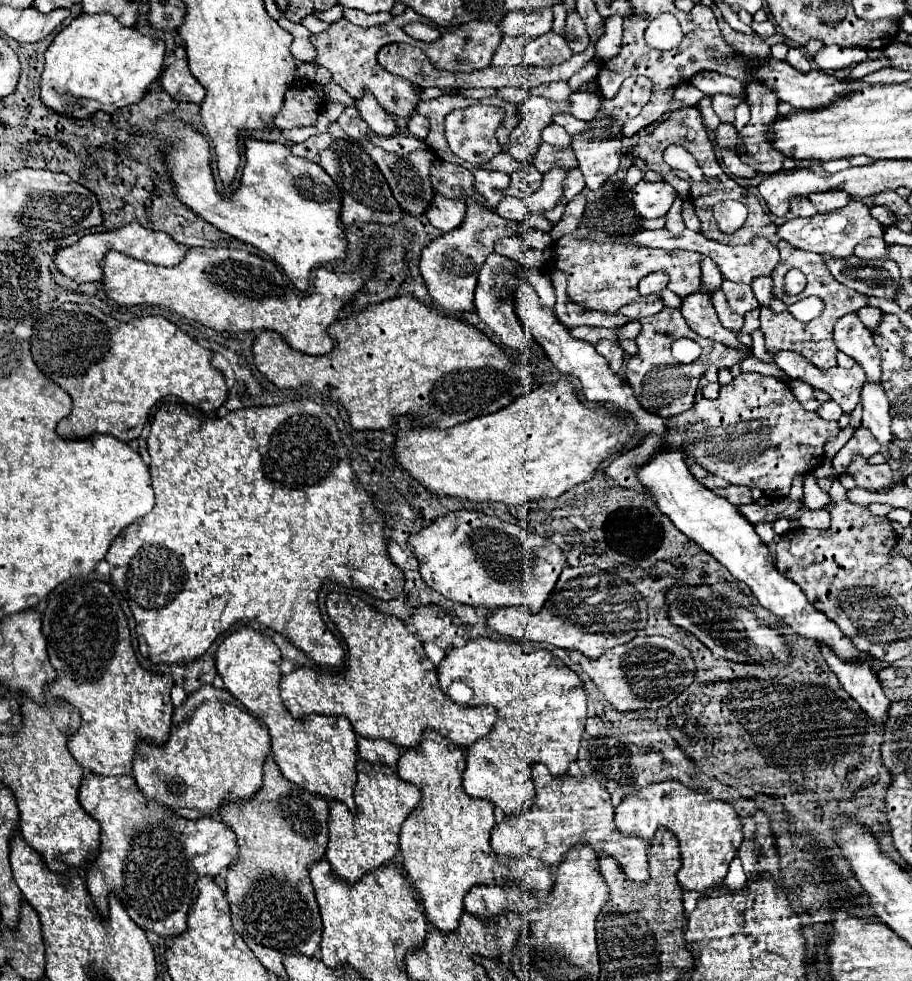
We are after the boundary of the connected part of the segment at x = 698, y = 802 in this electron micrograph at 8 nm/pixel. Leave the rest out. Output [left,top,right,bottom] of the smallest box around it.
[615,781,743,893]

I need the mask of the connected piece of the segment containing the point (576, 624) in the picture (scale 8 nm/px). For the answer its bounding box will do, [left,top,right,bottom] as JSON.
[487,565,647,659]

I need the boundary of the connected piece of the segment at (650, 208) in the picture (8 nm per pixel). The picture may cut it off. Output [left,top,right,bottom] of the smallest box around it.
[629,181,679,219]

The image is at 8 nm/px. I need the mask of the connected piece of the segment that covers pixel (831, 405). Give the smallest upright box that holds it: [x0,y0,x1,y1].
[817,401,843,421]

